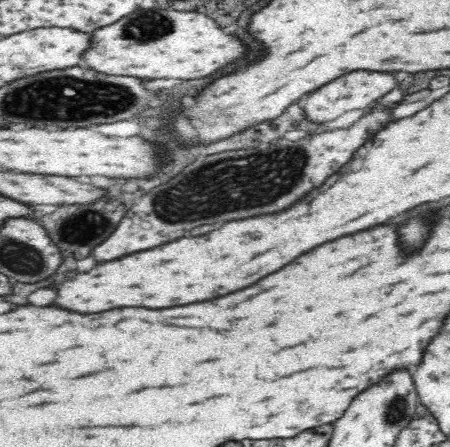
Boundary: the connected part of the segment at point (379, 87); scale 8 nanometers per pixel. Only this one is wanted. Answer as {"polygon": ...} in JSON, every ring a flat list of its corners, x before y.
{"polygon":[[358,70,358,72,350,72,348,76,342,76,338,80,328,82,326,86,318,88,304,104,304,112,306,118,312,124,324,124,324,122,332,122,336,118,340,118,342,114,354,112,354,110,364,110,370,104,374,104,378,98,382,98,384,94,392,92,394,88,398,88,398,80,394,74,390,72,370,72,370,70]]}

